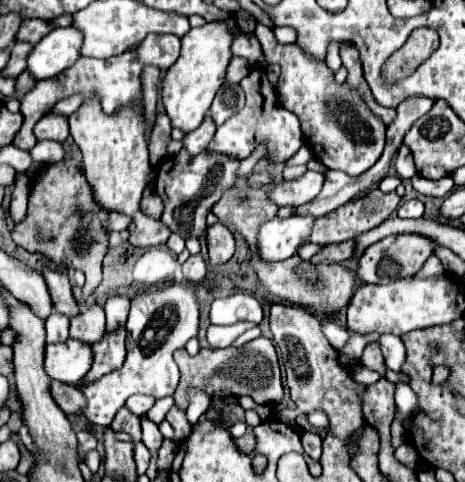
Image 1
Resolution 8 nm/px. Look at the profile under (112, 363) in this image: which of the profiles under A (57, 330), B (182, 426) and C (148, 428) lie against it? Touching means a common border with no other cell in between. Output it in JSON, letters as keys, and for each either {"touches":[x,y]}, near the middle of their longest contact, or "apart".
{"A":"apart","B":"apart","C":"apart"}

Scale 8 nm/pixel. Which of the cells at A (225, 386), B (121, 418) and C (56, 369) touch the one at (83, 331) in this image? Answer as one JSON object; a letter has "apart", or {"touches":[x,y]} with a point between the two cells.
{"A":"apart","B":"apart","C":{"touches":[80,340]}}

